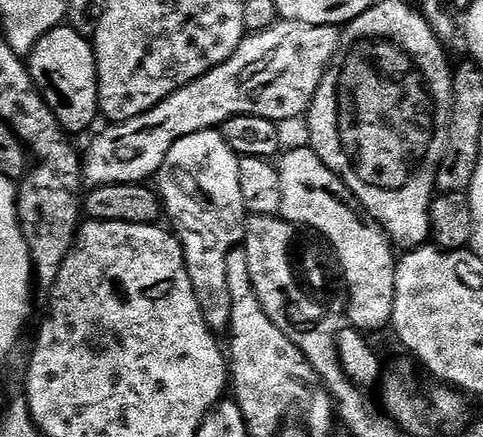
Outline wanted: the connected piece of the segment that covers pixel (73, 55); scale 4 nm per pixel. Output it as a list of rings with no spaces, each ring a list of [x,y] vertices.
[[[57,27],[44,34],[32,48],[30,56],[26,61],[28,70],[32,72],[34,83],[38,91],[46,99],[50,111],[58,119],[65,133],[77,135],[83,129],[91,127],[98,121],[98,106],[96,104],[96,50],[89,38],[83,37],[77,29],[71,27]]]

